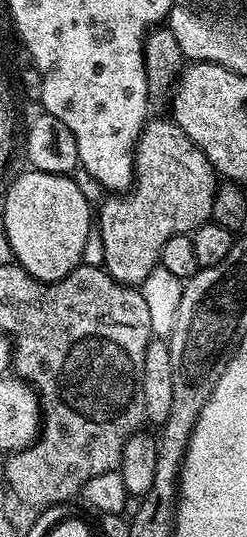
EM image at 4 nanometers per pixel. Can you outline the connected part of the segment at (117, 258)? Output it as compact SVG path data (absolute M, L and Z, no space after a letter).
M150 118L147 119L146 127L143 128L138 135L138 143L134 146L134 183L125 194L110 194L101 201L102 209L96 212L96 231L103 240L103 265L107 274L120 284L129 284L131 286L141 286L144 278L148 278L148 274L153 268L159 267L158 259L160 258L160 250L164 250L164 242L168 242L168 238L179 234L189 234L194 229L207 223L212 214L212 198L214 197L214 189L216 187L216 173L214 167L208 162L208 158L199 148L193 144L188 138L188 134L184 134L184 130L180 130L180 126L175 124L170 118Z

